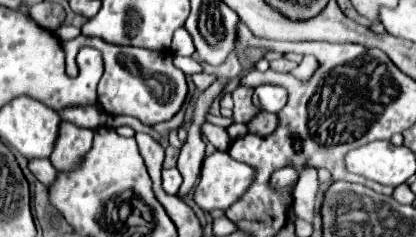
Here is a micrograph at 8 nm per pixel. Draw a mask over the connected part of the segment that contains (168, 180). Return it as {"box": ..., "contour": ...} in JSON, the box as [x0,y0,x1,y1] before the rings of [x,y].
{"box":[162,169,182,195],"contour":[[[162,169],[162,187],[168,195],[178,195],[182,185],[182,175],[178,169]]]}

